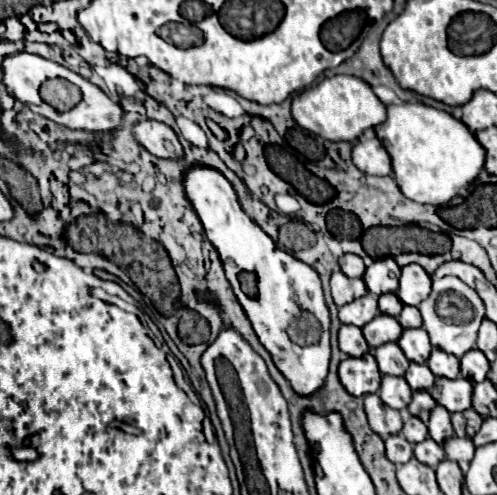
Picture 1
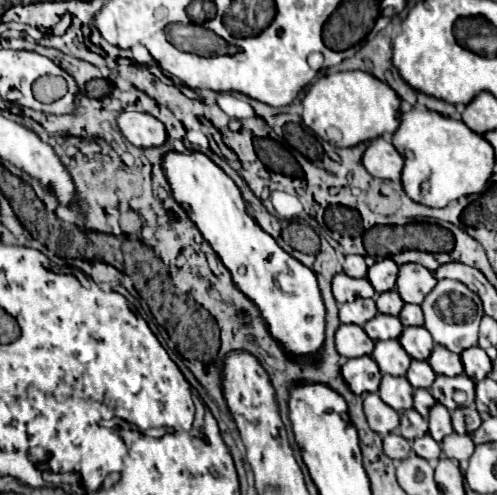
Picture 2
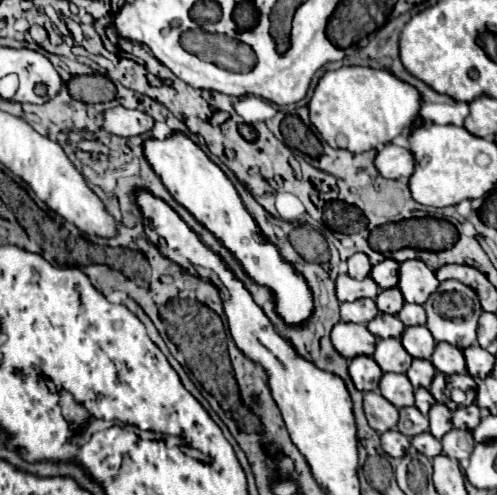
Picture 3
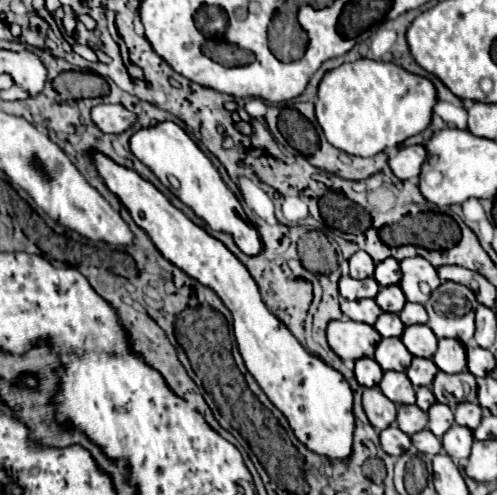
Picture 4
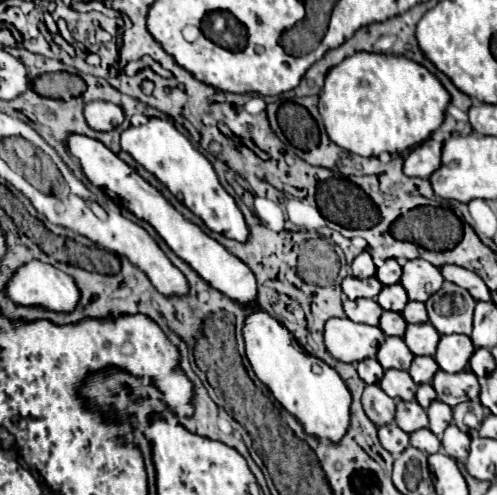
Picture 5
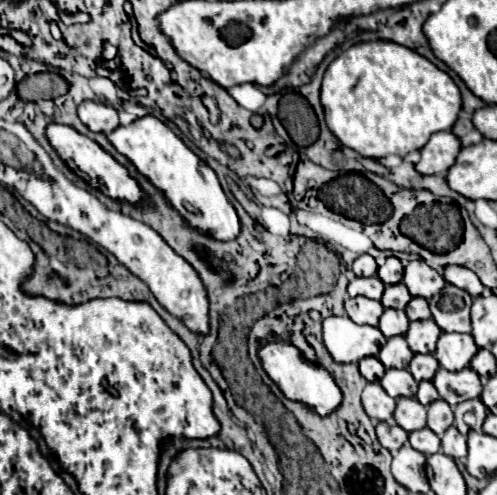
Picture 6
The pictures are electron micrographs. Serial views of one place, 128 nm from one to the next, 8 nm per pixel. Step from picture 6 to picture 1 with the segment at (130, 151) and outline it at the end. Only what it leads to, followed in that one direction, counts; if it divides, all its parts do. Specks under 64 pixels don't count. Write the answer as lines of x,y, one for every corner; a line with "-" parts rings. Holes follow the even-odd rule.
194,166
186,172
184,186
186,186
186,196
192,204
192,208
196,210
196,214
198,214
204,230
206,230
208,240
218,250
220,260
222,260
224,270
226,270
226,278
232,284
233,292
262,346
268,350
276,368
284,374
284,378
290,382
292,390
298,396
314,396
324,386
324,380
328,374
328,362
330,362
330,332
328,332
330,330
330,316
328,316
328,308
324,302
322,284
320,284
318,274
308,264
304,264
298,258
294,258
292,254
280,250
274,244
274,240
256,222
252,222
244,214
244,210
238,204
238,198
236,198
232,184
220,172
216,172
212,168
204,168
204,166
-
242,270
258,274
258,292
260,292
258,298
248,297
240,288
238,274

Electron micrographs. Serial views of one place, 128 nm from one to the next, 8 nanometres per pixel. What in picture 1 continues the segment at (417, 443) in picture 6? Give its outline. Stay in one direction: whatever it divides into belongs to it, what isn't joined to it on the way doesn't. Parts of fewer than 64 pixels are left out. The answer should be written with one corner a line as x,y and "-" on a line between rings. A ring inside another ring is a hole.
426,438
424,442
414,446
414,458
420,460
422,464
428,464
430,468
436,468
446,456
444,456
442,446
438,446
432,438

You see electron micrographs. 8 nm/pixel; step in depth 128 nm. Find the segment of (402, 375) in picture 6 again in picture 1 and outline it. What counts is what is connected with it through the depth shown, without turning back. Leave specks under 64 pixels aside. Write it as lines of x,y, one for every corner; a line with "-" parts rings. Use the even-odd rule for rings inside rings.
384,376
378,396
382,398
384,404
388,404
390,408
396,408
396,410
406,410
406,406
410,404
410,398
412,398
408,382
398,376

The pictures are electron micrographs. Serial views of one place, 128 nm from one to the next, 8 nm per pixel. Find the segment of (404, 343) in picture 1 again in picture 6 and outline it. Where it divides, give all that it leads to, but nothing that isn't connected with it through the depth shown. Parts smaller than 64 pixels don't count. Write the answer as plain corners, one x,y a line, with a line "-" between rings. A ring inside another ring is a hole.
432,318
416,320
410,322
410,328
406,332
406,342
410,350
416,354
434,354
438,336
440,336
440,328
436,328
436,322

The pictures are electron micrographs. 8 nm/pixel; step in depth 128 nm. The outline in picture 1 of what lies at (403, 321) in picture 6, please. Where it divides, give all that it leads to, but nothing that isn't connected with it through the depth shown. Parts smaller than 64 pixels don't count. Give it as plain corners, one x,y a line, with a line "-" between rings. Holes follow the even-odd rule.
378,314
376,320
370,320
364,328
364,338
368,342
368,346
374,350
382,344
388,344
388,342
398,342
398,338
402,336
404,328
398,324
398,320
394,316
388,316
388,314

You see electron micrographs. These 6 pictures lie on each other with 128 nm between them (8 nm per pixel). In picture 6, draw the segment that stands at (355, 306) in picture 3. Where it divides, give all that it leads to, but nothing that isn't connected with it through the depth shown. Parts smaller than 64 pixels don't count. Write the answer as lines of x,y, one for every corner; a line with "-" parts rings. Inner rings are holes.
356,296
356,298
346,298
346,314
356,322
356,324
368,324
368,326
378,326
378,318
384,312
382,304
378,300
370,300
366,296

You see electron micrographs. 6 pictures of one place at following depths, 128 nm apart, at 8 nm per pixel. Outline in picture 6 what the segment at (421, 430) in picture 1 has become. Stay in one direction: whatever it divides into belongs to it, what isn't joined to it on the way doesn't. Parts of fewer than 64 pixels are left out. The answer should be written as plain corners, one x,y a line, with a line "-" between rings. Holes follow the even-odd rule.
398,398
394,420
406,432
422,430
426,426
426,408
416,398

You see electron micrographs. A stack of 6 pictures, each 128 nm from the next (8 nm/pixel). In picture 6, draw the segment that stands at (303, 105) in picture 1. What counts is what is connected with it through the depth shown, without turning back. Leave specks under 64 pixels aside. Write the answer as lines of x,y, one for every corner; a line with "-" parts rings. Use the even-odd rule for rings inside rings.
362,42
348,48
328,66
322,80
322,106
326,124
340,144
364,158
378,160
388,154
404,158
408,152
420,150
430,134
450,130
458,118
462,100
452,78
418,52
394,42

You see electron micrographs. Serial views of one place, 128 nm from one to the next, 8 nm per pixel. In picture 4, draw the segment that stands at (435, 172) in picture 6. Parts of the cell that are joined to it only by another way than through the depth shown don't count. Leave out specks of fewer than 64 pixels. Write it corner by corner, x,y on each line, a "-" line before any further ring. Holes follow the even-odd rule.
402,146
388,158
388,166
400,180
414,180
420,174
420,166
426,160
424,146

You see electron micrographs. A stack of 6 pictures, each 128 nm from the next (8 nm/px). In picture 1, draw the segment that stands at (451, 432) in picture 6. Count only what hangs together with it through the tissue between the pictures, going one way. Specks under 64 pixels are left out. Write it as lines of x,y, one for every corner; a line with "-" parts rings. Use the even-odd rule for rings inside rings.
452,436
452,438
448,438
444,442
444,452
446,452
448,460
458,462
458,466
462,468
462,472
466,472
470,460
474,458
474,444
472,444
470,438

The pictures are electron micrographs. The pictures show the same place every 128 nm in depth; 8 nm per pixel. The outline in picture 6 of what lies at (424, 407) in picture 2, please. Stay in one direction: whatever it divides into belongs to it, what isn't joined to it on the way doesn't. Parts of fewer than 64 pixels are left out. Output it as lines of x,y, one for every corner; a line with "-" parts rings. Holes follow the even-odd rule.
420,382
416,398
418,398
418,402
420,402
420,404
428,406
430,402
438,400
438,392
436,392
436,388
434,388
434,384
432,384
432,382

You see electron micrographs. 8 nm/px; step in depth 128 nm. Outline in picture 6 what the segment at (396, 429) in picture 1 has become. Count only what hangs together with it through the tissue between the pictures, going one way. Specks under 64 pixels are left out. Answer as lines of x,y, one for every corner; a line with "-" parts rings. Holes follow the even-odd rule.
370,382
362,392
362,406
374,422
392,422
396,404
394,398
390,398
378,382

